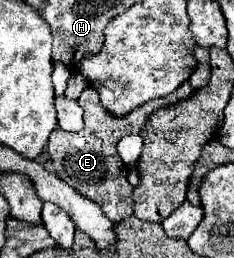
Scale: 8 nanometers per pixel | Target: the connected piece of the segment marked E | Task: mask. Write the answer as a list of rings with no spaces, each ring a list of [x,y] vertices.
[[[183,82],[175,92],[169,96],[161,96],[155,100],[149,100],[147,104],[135,108],[135,112],[129,112],[127,116],[113,116],[107,108],[103,108],[99,100],[99,92],[93,86],[87,86],[79,98],[81,108],[85,110],[85,128],[81,132],[63,132],[63,130],[53,130],[49,136],[49,156],[55,166],[55,172],[59,178],[63,178],[77,194],[93,200],[95,204],[101,206],[103,214],[111,222],[125,220],[127,216],[133,214],[133,204],[131,204],[131,184],[127,182],[127,166],[119,160],[115,144],[125,136],[125,134],[139,134],[147,118],[161,106],[175,104],[177,100],[185,100],[191,96],[191,84]]]

